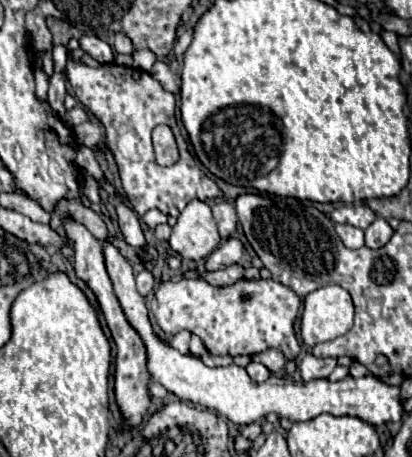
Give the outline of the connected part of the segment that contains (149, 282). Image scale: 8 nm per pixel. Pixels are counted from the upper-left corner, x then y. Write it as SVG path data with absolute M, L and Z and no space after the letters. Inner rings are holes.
M142 270L138 276L136 276L136 288L142 296L150 294L152 288L154 288L154 276L150 270Z

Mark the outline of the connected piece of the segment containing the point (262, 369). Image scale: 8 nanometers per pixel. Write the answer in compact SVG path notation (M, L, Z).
M250 362L250 364L246 366L246 372L248 372L250 378L254 378L256 382L264 382L266 378L272 376L272 372L270 372L264 364L260 364L260 362Z

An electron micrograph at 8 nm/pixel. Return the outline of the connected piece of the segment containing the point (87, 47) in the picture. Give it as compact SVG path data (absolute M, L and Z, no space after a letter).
M80 36L80 48L90 54L94 60L98 60L100 64L112 64L114 62L114 50L100 40L98 36Z

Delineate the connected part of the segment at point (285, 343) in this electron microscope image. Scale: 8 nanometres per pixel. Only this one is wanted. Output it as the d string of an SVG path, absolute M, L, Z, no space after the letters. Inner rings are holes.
M240 278L230 286L212 286L206 280L162 282L152 302L152 314L162 332L172 338L180 330L190 330L200 336L206 350L216 356L258 354L268 348L278 348L286 360L300 354L300 344L294 334L300 298L288 286L276 280L246 280ZM244 294L250 298L244 300Z

